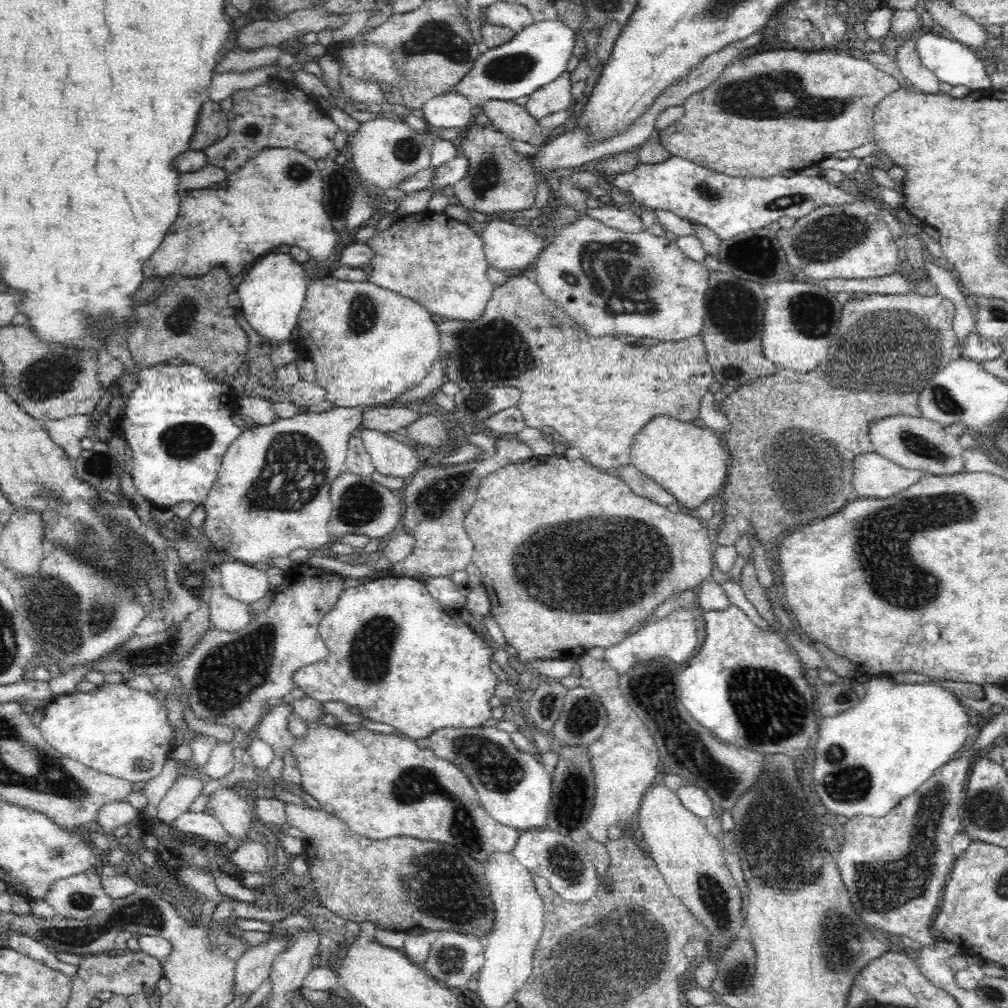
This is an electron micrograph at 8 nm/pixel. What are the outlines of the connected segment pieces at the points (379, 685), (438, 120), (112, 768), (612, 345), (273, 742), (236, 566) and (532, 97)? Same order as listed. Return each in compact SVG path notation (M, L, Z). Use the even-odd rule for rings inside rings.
M386 574L349 587L339 594L331 611L319 622L319 634L325 642L327 655L320 661L303 666L294 674L294 681L306 696L314 701L340 701L358 706L371 722L392 726L397 734L412 741L428 738L435 730L450 727L476 728L491 718L489 701L495 694L498 678L490 669L490 654L493 649L482 642L475 631L462 620L460 611L454 607L443 607L428 593L424 581L418 578L394 577ZM378 648L392 648L394 664L388 666L388 676L378 678L376 656Z
M460 93L436 95L427 100L422 106L425 124L435 130L436 128L457 128L465 130L474 118L474 109L471 100Z
M102 684L94 692L54 696L46 706L44 718L38 728L46 742L60 755L114 778L126 779L138 788L144 781L152 780L160 774L168 752L174 748L170 744L171 725L168 724L166 708L160 708L160 704L164 704L164 698L166 692L158 692L152 696L148 692L126 688L124 684Z
M516 276L510 278L506 283L496 286L486 303L484 314L476 320L452 320L446 319L438 325L439 340L441 346L439 349L438 359L442 359L446 379L454 382L462 389L486 389L488 387L516 387L520 391L519 402L517 403L518 411L522 413L522 421L524 426L541 430L544 426L549 426L558 432L560 437L564 439L570 447L576 448L581 452L581 456L587 461L594 463L594 466L606 471L606 473L617 474L620 467L630 464L630 451L635 438L635 434L650 421L650 418L663 414L669 418L684 422L696 422L698 419L698 409L700 408L700 398L707 393L708 386L713 383L712 369L708 365L705 354L705 344L701 336L695 335L682 341L665 341L654 348L646 349L642 346L629 346L622 343L618 337L590 337L586 330L582 329L577 322L570 319L562 308L559 308L555 302L551 302L547 298L542 289L536 282L532 282L526 276Z
M288 704L270 707L266 716L262 718L255 735L255 738L266 742L270 746L275 757L280 757L283 760L286 758L294 740L290 731L288 731L287 722L292 712L293 708Z
M224 561L215 575L219 576L226 594L244 605L260 600L271 588L266 568L247 563Z
M564 68L564 72L560 72L556 80L548 82L546 86L540 86L529 95L525 107L535 120L540 120L558 110L567 110L571 106L573 102L571 89L574 84L571 74L572 72Z

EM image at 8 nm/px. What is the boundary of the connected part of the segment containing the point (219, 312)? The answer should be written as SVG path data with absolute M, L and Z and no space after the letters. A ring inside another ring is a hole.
M217 269L200 277L167 275L160 291L152 300L135 308L137 325L128 332L127 346L137 370L179 358L185 363L201 366L209 378L229 385L234 372L246 361L247 336L236 323L236 308L228 304L228 294L237 290L232 277Z

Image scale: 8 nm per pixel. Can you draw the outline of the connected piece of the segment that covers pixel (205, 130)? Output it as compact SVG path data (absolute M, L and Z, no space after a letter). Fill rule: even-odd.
M206 101L199 110L194 134L191 136L189 149L204 151L206 147L220 142L229 133L227 112L224 112L219 103Z

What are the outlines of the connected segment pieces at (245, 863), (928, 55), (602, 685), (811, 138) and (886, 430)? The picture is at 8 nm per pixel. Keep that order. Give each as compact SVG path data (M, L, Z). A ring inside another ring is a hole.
M244 841L232 852L232 864L242 873L264 873L269 849L263 841Z
M927 32L917 38L917 56L921 60L921 64L938 77L939 82L944 82L952 86L966 86L972 92L982 91L990 88L990 79L985 68L976 55L975 51L964 45L964 43L956 40L941 37L939 34Z
M586 653L581 655L581 679L582 686L588 686L600 700L604 709L608 712L608 726L603 730L598 741L594 741L590 746L591 768L595 774L595 799L588 821L585 823L586 832L596 842L605 846L607 838L612 836L612 832L617 828L625 829L634 814L638 813L640 798L646 793L646 788L656 782L659 775L656 772L658 766L658 754L650 731L646 729L642 720L632 711L628 701L624 699L620 690L621 675L616 672L605 659L596 660L590 658Z
M770 50L770 52L755 53L740 58L724 68L722 74L702 88L700 92L691 94L684 102L684 114L672 126L659 132L658 141L671 156L689 159L698 165L708 167L722 174L734 177L768 178L772 175L780 175L784 170L800 170L819 164L821 160L831 157L836 152L852 151L873 139L873 112L875 106L900 88L900 83L890 74L878 69L869 60L854 58L842 53L822 51L820 52L796 52L796 50Z
M894 414L878 418L868 426L868 438L875 453L910 470L922 470L927 474L946 476L964 470L963 449L958 437L947 432L945 425L920 416Z

